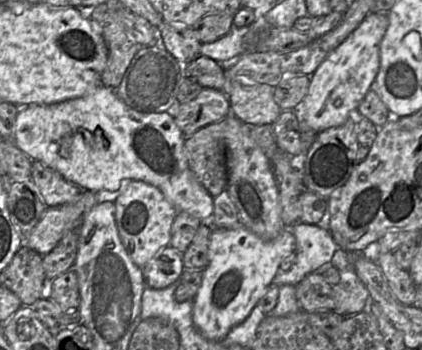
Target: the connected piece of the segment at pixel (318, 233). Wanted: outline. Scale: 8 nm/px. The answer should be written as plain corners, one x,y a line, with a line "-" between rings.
297,223
292,232
296,242
296,262
288,271
278,269
273,281
278,286
295,286
313,272
323,275
339,248
330,231
317,224

